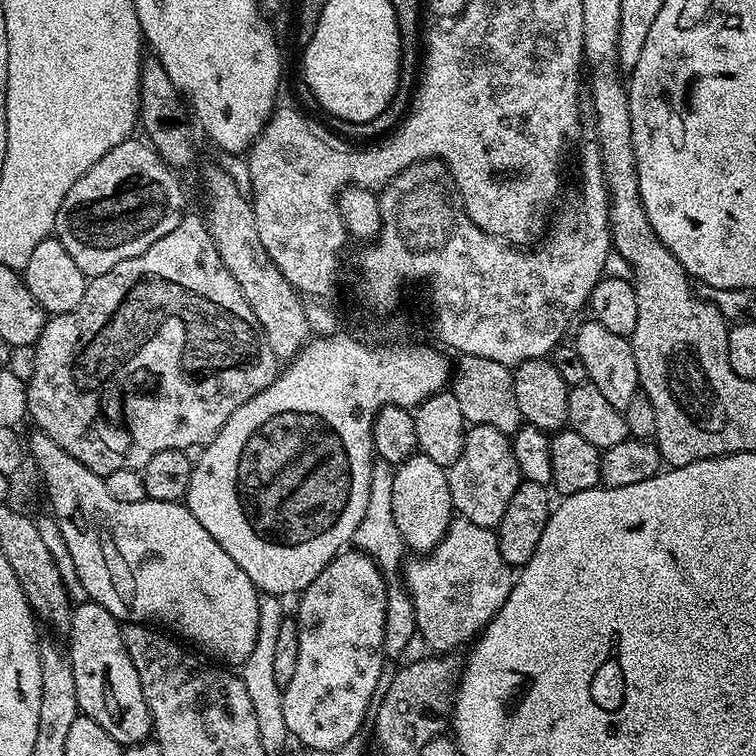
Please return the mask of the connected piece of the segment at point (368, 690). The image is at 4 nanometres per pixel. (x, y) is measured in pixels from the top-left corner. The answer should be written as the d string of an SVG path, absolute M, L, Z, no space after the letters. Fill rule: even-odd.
M345 550L339 552L332 561L326 566L326 570L322 570L322 574L318 574L318 578L314 578L314 582L310 582L310 586L306 586L303 592L299 593L298 600L300 605L296 608L294 619L297 626L298 636L298 656L295 663L294 676L290 682L282 688L283 696L282 711L283 717L286 718L286 726L288 735L294 741L304 744L305 749L314 751L336 751L349 742L350 738L354 738L362 732L364 727L364 719L369 719L370 709L373 707L374 701L378 696L378 689L381 687L380 675L384 672L384 663L386 657L384 654L384 631L386 630L386 594L390 591L384 575L378 570L378 566L364 552L359 550Z

